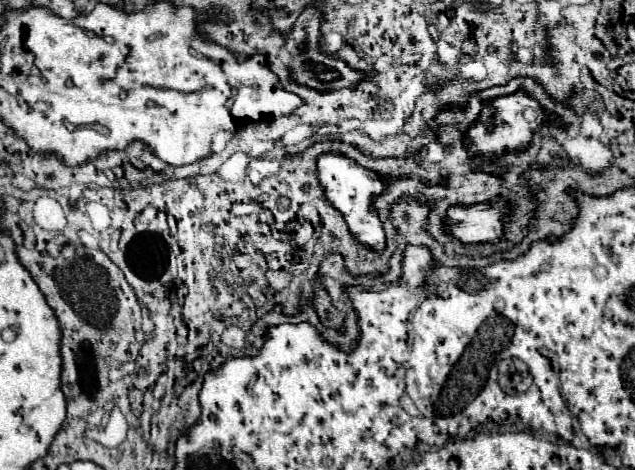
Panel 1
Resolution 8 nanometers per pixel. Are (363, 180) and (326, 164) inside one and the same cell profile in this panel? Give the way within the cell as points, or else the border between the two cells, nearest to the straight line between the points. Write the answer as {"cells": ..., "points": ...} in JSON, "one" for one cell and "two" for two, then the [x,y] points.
{"cells":"one","points":[[345,175]]}

